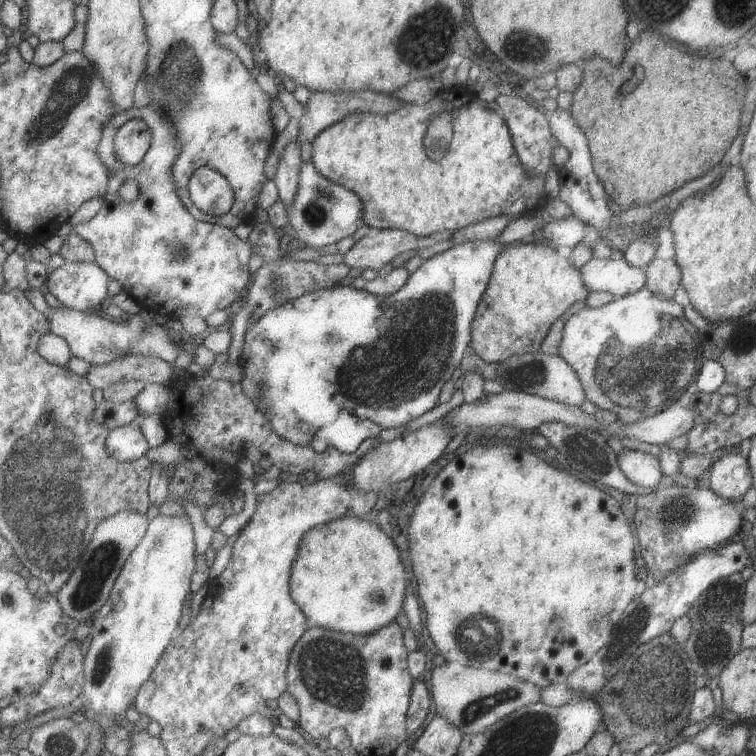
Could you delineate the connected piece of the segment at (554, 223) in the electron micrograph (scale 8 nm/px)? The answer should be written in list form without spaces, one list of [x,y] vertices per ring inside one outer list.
[[[571,216],[571,218],[561,218],[561,220],[552,220],[541,230],[540,240],[533,236],[535,244],[547,244],[553,248],[569,246],[573,248],[575,244],[581,242],[581,238],[585,236],[585,232],[590,226],[583,224],[579,218]]]

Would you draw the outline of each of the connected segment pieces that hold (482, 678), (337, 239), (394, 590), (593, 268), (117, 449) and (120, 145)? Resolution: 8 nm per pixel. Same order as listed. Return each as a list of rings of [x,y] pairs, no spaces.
[[[446,661],[443,665],[434,667],[427,678],[436,712],[461,728],[463,736],[481,734],[481,731],[487,730],[516,710],[542,700],[542,688],[531,682],[525,682],[511,674],[468,667],[461,663]]]
[[[314,162],[302,164],[299,194],[295,202],[287,208],[287,212],[292,228],[303,245],[317,250],[331,246],[334,250],[365,223],[365,211],[364,200],[356,192],[323,176]]]
[[[343,516],[329,524],[311,528],[303,540],[291,574],[293,600],[304,609],[311,624],[347,634],[375,634],[389,626],[405,608],[407,574],[401,552],[391,536],[371,516]]]
[[[592,257],[580,267],[581,280],[589,292],[611,293],[615,298],[637,292],[644,286],[644,269],[633,268],[624,258]]]
[[[140,422],[110,431],[107,448],[119,462],[131,462],[147,454],[151,448]]]
[[[133,119],[119,129],[115,150],[125,166],[135,166],[145,158],[152,145],[153,134],[141,119]]]

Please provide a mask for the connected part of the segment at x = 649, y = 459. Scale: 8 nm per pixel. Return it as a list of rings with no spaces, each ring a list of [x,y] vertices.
[[[623,449],[616,459],[618,467],[631,484],[643,488],[655,488],[659,484],[662,475],[660,464],[651,454]]]

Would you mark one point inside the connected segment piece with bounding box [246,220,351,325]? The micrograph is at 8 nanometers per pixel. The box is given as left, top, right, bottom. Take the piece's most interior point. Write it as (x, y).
(279, 280)

